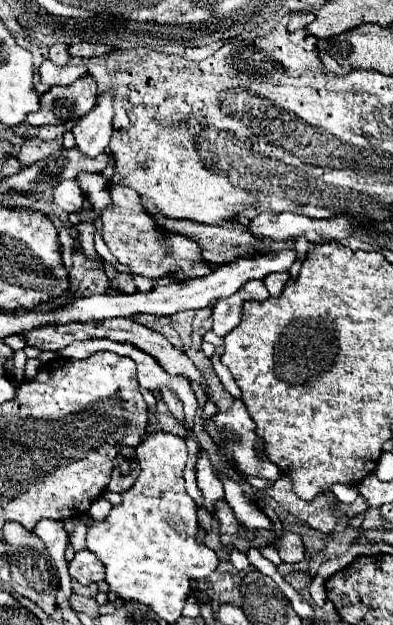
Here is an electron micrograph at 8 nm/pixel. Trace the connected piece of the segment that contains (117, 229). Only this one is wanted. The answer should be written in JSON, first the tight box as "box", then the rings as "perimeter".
{"box":[100,185,212,279],"perimeter":[[[112,185],[110,193],[112,205],[102,211],[100,219],[104,225],[104,241],[112,255],[118,259],[118,263],[124,265],[124,271],[132,271],[150,279],[160,279],[164,273],[174,269],[180,269],[180,279],[204,277],[212,273],[200,255],[198,243],[184,235],[168,233],[162,227],[158,227],[142,209],[140,195],[136,191],[124,185]]]}

